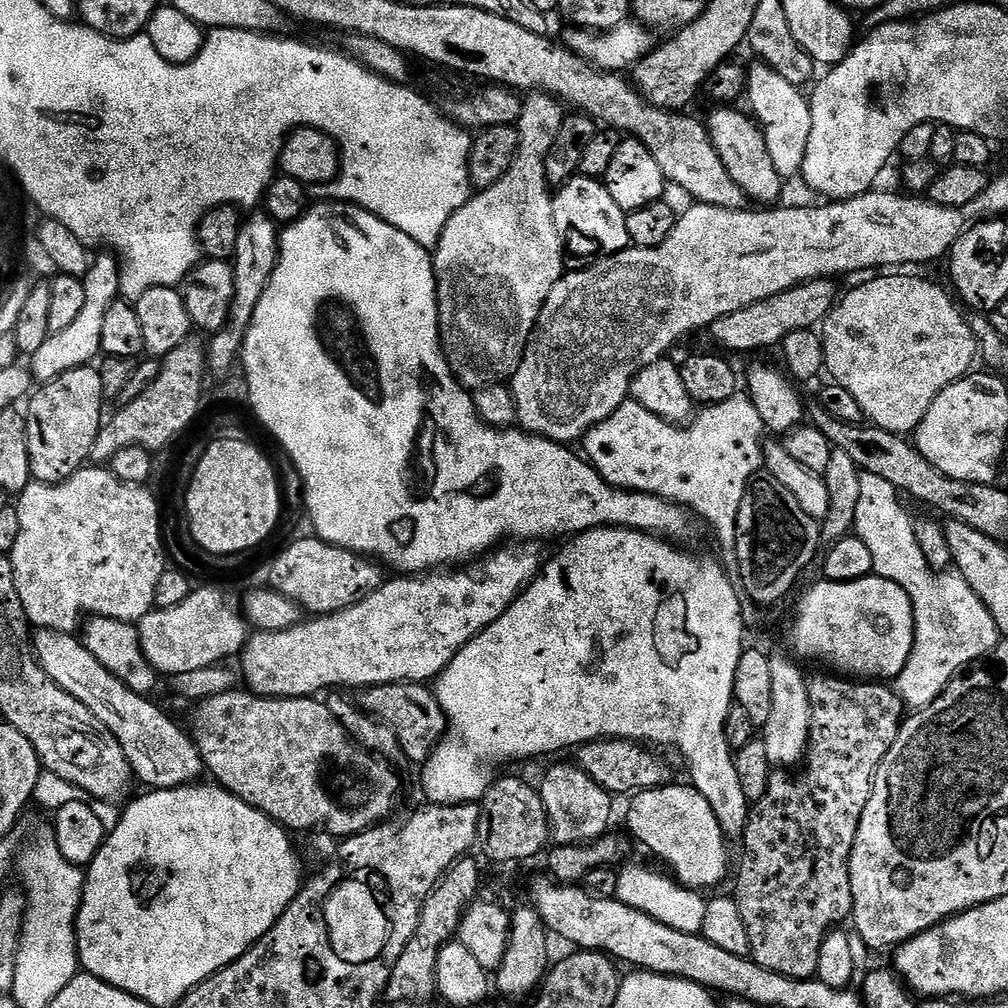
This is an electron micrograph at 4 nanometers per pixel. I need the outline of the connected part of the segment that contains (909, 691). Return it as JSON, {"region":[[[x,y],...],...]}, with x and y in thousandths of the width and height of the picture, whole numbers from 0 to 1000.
{"region":[[[854,468],[847,531],[863,545],[866,568],[895,581],[907,601],[905,648],[887,682],[902,703],[912,704],[930,694],[947,671],[984,647],[994,632],[982,605],[953,567],[930,565],[919,558],[911,543],[909,516],[893,495],[894,489],[879,474]]]}

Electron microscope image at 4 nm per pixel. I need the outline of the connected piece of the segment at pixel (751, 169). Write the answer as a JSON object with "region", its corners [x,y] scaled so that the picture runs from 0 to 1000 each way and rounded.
{"region":[[[710,105],[707,108],[700,118],[702,136],[710,147],[712,157],[716,157],[716,165],[720,165],[724,177],[728,177],[732,185],[736,185],[739,195],[754,201],[751,203],[773,203],[780,179],[772,173],[772,168],[764,157],[764,149],[760,149],[757,127],[741,110],[733,111],[733,106]]]}

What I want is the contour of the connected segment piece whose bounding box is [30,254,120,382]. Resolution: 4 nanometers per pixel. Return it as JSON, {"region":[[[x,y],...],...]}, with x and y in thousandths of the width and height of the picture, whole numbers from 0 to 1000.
{"region":[[[111,252],[95,254],[91,259],[89,268],[81,275],[85,288],[85,300],[81,312],[67,326],[53,329],[46,339],[42,339],[42,347],[38,347],[30,355],[32,369],[37,378],[47,379],[65,371],[65,367],[81,365],[92,360],[94,353],[100,352],[101,343],[101,315],[105,315],[105,308],[119,294],[119,264]]]}

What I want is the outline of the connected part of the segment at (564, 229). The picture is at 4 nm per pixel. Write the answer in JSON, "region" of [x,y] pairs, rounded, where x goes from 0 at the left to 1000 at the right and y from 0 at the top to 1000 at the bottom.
{"region":[[[574,173],[555,184],[548,203],[550,204],[550,220],[554,224],[554,232],[560,237],[560,245],[571,254],[587,254],[583,256],[598,256],[608,254],[611,250],[618,250],[624,245],[623,229],[621,228],[622,213],[605,196],[605,188],[590,175],[576,175]]]}

